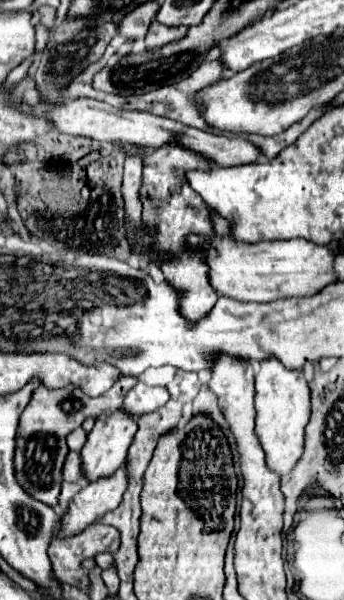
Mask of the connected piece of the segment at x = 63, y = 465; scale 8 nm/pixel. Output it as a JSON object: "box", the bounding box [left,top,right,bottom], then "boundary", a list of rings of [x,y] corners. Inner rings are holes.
{"box":[16,376,138,506],"boundary":[[[124,376],[112,386],[112,390],[108,390],[108,394],[102,394],[98,398],[88,398],[82,390],[76,390],[74,386],[66,386],[64,390],[36,388],[30,404],[20,416],[20,426],[16,434],[16,478],[20,486],[24,486],[24,490],[28,490],[28,494],[32,494],[36,500],[56,506],[62,480],[80,482],[80,456],[78,452],[68,454],[66,436],[82,426],[86,418],[98,418],[104,412],[116,412],[122,406],[126,392],[136,382],[138,380],[134,376]]]}

